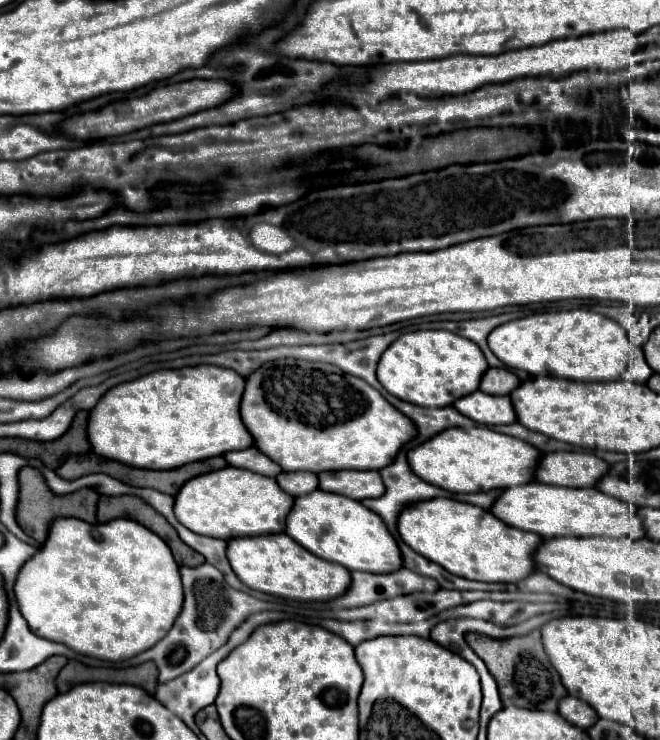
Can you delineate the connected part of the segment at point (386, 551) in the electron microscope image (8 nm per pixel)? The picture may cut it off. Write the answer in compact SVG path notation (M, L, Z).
M316 489L304 497L296 497L288 517L286 535L306 547L310 553L332 563L340 563L350 571L364 569L368 573L390 573L402 567L400 549L394 537L388 533L384 521L380 521L376 513L364 509L360 501L342 497L338 493L324 493Z

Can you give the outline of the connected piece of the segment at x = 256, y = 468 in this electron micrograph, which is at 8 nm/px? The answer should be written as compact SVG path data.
M248 447L242 451L228 451L228 453L224 453L224 459L232 467L242 467L242 469L266 475L266 477L276 477L282 471L280 465L276 465L272 459L264 457L264 453L260 453L254 447Z

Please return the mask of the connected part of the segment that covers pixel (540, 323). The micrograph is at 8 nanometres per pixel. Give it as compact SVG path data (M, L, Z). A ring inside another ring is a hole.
M585 307L554 311L554 313L536 313L536 315L528 315L528 317L498 325L488 335L488 345L492 343L490 347L492 353L496 353L496 357L504 365L512 369L524 369L530 375L552 375L552 377L576 379L576 381L616 381L622 377L622 373L628 367L630 339L620 323L610 319L610 325L596 325L596 319L608 319L608 317Z

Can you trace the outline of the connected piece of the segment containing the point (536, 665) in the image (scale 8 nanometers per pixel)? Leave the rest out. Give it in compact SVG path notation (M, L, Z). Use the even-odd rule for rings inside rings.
M530 631L528 635L510 637L510 639L492 639L480 633L466 633L466 643L472 647L472 651L486 663L488 671L494 675L504 707L516 705L524 709L556 711L556 705L560 697L566 695L566 689L542 647L540 631Z

